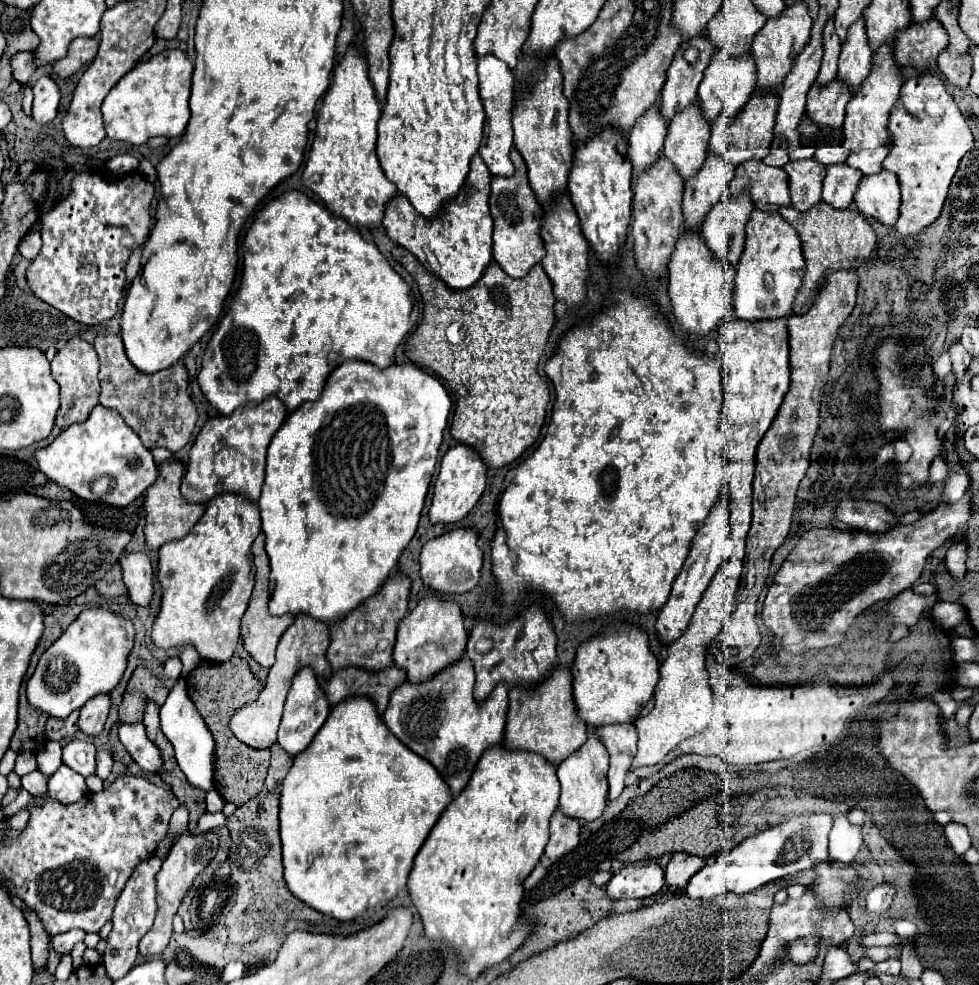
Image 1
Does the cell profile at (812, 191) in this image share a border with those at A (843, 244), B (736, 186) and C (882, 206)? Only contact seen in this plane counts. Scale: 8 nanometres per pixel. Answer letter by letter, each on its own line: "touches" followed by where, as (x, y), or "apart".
A: touches (806, 209)
B: touches (788, 185)
C: apart

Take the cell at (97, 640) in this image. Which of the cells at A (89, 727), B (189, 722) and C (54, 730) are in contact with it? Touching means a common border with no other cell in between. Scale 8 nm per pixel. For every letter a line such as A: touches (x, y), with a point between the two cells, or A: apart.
A: touches (92, 697)
B: apart
C: touches (64, 717)

